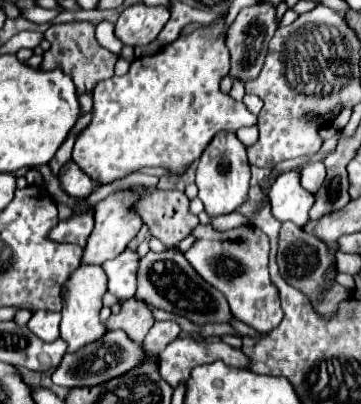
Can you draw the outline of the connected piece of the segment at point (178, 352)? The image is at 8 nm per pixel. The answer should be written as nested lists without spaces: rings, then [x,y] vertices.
[[[187,335],[169,343],[159,355],[159,373],[171,387],[175,387],[179,381],[189,379],[189,373],[195,365],[213,363],[217,359],[239,369],[245,369],[251,363],[241,349],[235,349],[223,341],[207,343],[205,339]]]

